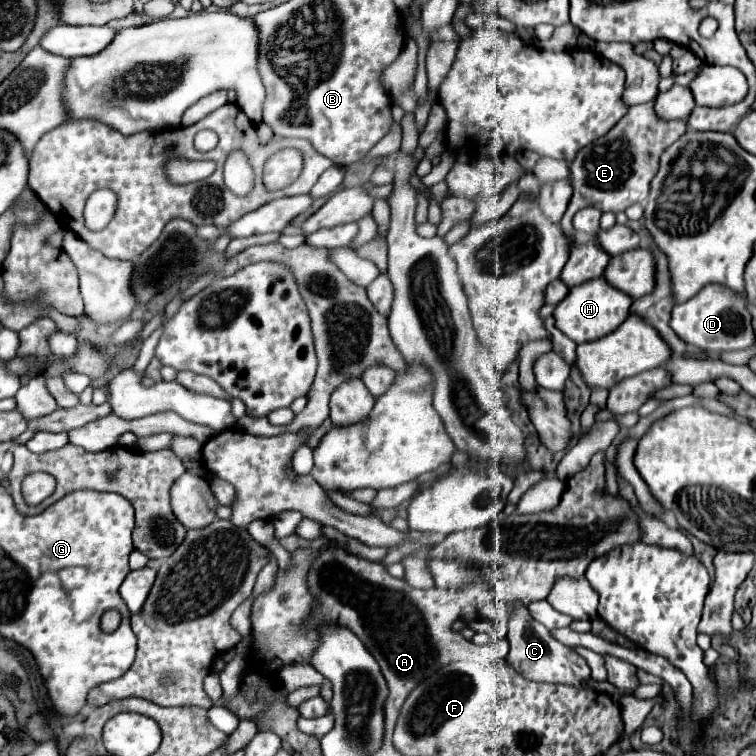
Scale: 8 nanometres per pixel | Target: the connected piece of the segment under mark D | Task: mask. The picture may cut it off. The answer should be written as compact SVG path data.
M708 284L684 304L676 304L672 310L670 328L688 344L706 352L730 352L742 350L754 344L754 328L750 322L744 298L736 296L720 284Z

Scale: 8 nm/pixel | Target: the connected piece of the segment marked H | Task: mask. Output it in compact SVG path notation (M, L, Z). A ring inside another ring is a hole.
M590 280L586 284L570 288L566 298L554 308L554 324L560 332L564 332L576 344L598 340L610 332L614 332L626 318L632 298L616 288L612 288L606 280Z

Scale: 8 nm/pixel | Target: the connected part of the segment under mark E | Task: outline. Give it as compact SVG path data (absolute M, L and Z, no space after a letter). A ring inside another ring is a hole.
M654 100L650 104L638 104L602 138L594 144L582 148L574 162L570 164L570 178L574 194L566 208L566 214L560 221L560 227L567 238L575 240L575 231L570 227L572 216L588 206L594 206L602 212L624 212L632 204L646 202L650 180L658 170L658 158L666 146L678 140L686 132L684 120L662 120L654 112Z

